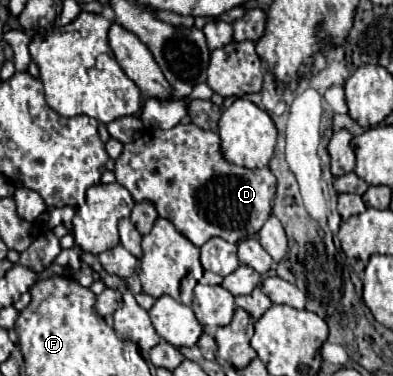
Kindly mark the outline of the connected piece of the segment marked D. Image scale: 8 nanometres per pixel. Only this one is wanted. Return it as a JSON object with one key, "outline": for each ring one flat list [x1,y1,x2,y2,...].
{"outline":[[195,123,175,125,173,129,155,129,143,133,139,139,123,147,121,157,115,161,115,179,119,185,131,193,131,197,141,203,149,201,155,205,159,217,169,217,171,223,175,217,175,229,185,235,193,245,201,247,211,237,221,237,229,243,239,243,247,237,255,237,261,225,271,215,271,203,275,197,275,175,263,169,247,169,233,163,227,163,219,153,219,135,209,129,201,129]]}

